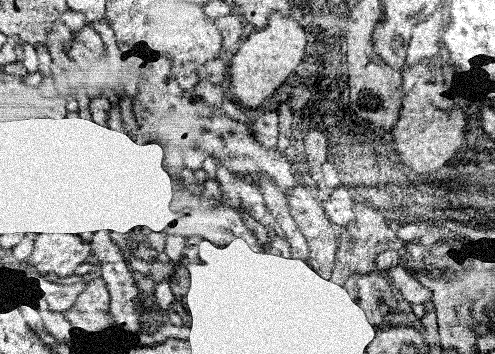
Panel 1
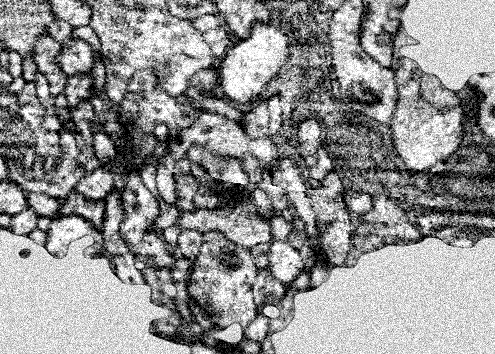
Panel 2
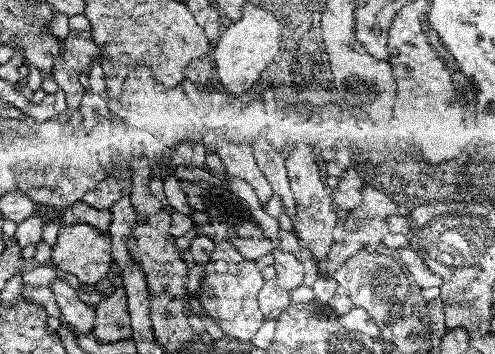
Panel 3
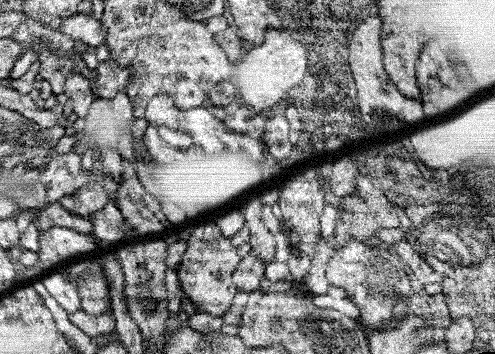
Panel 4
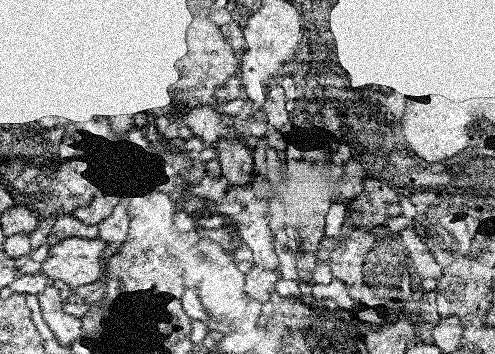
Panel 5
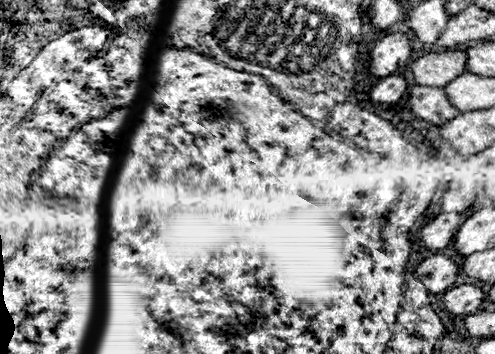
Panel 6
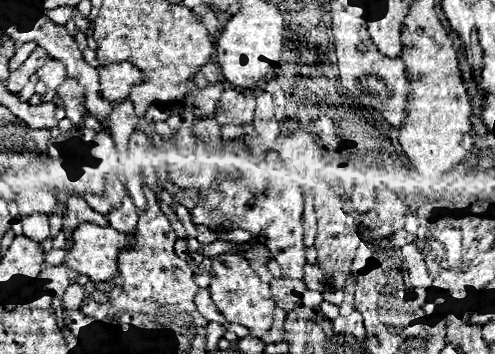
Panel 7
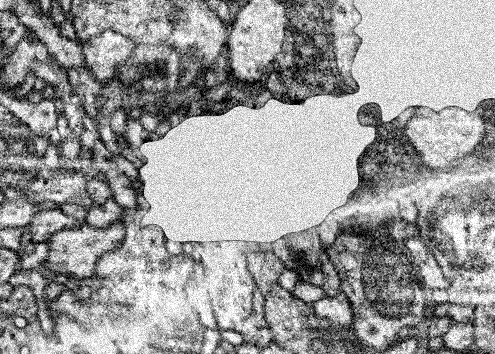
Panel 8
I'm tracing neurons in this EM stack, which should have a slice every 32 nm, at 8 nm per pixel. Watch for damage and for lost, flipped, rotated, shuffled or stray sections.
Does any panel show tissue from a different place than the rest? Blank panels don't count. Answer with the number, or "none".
6

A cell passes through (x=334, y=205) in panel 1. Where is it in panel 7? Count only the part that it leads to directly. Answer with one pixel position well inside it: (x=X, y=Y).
(x=363, y=199)

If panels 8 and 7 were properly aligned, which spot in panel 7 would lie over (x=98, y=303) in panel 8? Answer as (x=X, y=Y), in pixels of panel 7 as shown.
(x=118, y=303)

